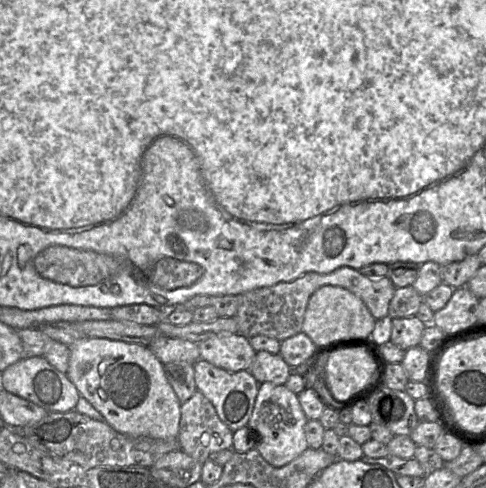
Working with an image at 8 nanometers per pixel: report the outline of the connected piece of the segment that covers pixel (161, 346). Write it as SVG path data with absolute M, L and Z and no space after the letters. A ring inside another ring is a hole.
M159 335L147 346L164 365L175 361L184 361L194 365L200 359L198 344Z

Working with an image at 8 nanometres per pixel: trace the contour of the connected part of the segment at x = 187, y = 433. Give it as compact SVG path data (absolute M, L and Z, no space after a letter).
M196 390L190 399L181 404L180 449L201 464L212 453L232 449L233 434L200 391Z

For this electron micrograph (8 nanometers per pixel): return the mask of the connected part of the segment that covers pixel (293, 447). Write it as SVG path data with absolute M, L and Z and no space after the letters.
M259 383L252 415L247 427L257 435L256 450L272 466L283 467L309 448L304 427L308 421L298 396L284 384Z

